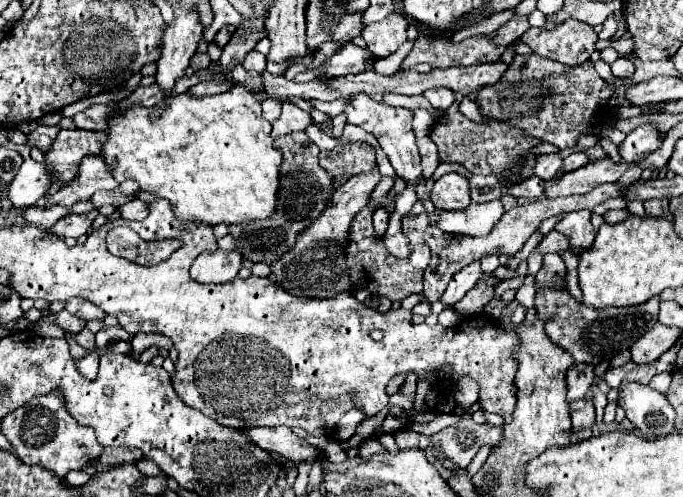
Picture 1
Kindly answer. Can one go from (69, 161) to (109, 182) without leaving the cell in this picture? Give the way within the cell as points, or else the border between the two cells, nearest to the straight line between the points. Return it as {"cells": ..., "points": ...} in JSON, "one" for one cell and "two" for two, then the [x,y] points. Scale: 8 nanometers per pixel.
{"cells":"two","points":[[44,197],[49,199],[59,192],[62,187],[70,184],[77,177],[79,164],[85,156],[102,153]]}

